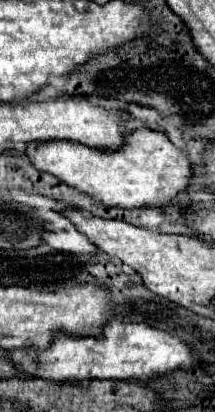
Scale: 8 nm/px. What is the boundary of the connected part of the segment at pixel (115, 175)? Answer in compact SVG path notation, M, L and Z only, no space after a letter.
M146 126L136 128L132 132L126 132L124 144L118 150L88 150L86 146L80 146L80 142L62 140L28 144L26 156L40 172L48 172L48 174L60 178L62 182L78 188L80 192L86 192L94 200L98 200L106 206L118 206L118 208L162 206L170 198L174 198L180 190L184 190L190 182L190 176L192 176L186 152L176 148L164 132L154 132Z

